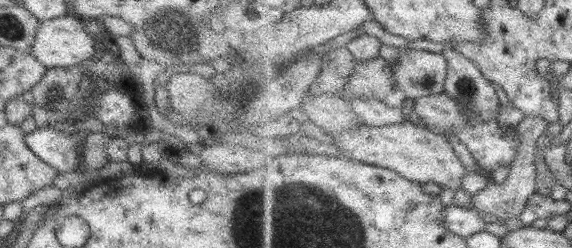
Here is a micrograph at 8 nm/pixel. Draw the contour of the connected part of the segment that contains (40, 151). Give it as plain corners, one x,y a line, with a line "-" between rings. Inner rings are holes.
45,125
25,133
24,141
37,158
59,173
79,168
77,154
81,146
72,134

